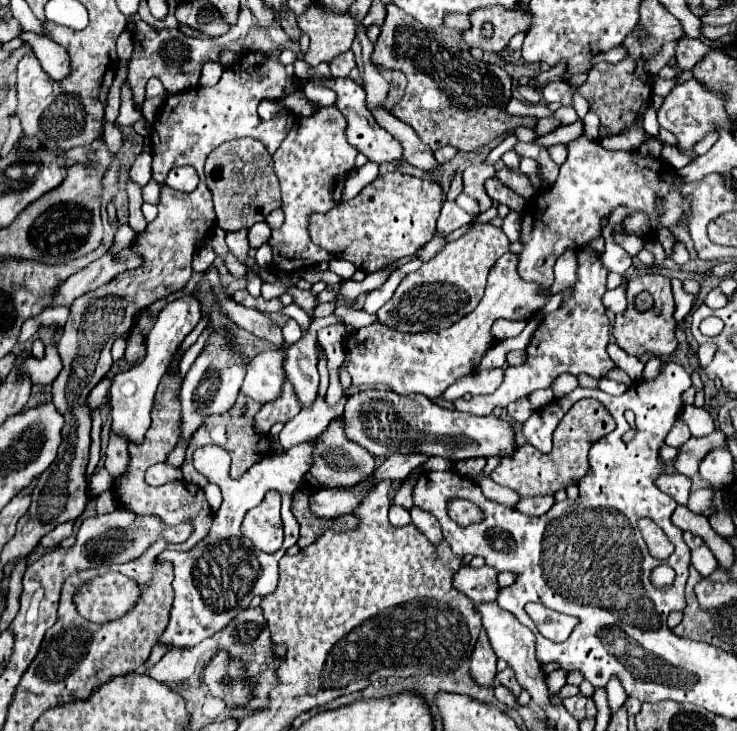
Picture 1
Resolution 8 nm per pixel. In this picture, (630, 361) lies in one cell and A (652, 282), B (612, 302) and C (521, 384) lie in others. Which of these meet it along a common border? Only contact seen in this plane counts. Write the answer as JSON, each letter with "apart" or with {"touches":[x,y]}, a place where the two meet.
{"A":{"touches":[625,351]},"B":"apart","C":{"touches":[609,355]}}

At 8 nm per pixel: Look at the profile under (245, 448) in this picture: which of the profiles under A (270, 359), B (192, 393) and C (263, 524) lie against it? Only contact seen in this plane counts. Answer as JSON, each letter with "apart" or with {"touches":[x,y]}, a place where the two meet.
{"A":{"touches":[251,398]},"B":{"touches":[202,424]},"C":"apart"}

